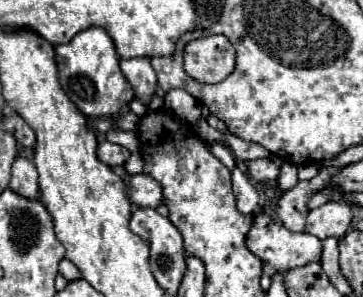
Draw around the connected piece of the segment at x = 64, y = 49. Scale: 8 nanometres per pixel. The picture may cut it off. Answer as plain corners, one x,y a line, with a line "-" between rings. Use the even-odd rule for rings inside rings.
87,28
79,32
69,44
55,46
55,52
59,54
59,82
85,116
115,116
127,110
129,102
133,100
133,90
129,88
129,82
119,68
119,56
115,52
113,40
103,28

